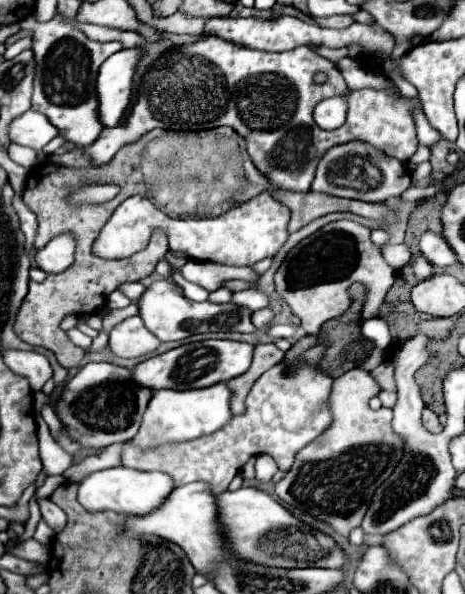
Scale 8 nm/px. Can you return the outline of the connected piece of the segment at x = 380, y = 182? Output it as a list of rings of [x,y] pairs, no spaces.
[[[353,140],[353,142],[337,144],[323,154],[323,158],[319,160],[311,190],[323,192],[329,196],[339,196],[339,198],[385,202],[391,196],[403,194],[409,186],[411,186],[411,176],[399,160],[381,154],[381,150],[377,150],[375,146],[369,146],[367,142]]]

